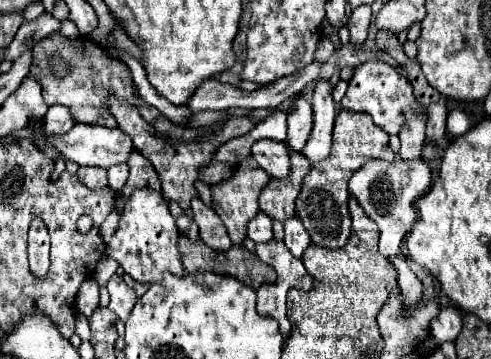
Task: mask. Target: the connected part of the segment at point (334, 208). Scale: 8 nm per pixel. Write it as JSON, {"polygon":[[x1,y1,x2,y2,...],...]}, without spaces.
{"polygon":[[341,109,335,117,331,153,321,163,315,163,311,171,305,175,297,199,297,215,301,217,313,243,329,249,339,249,347,243,351,235,351,217,347,209,347,181,367,159,371,158,385,159,389,162,394,160,395,153,389,146,389,135,381,127,375,127,369,115]]}

